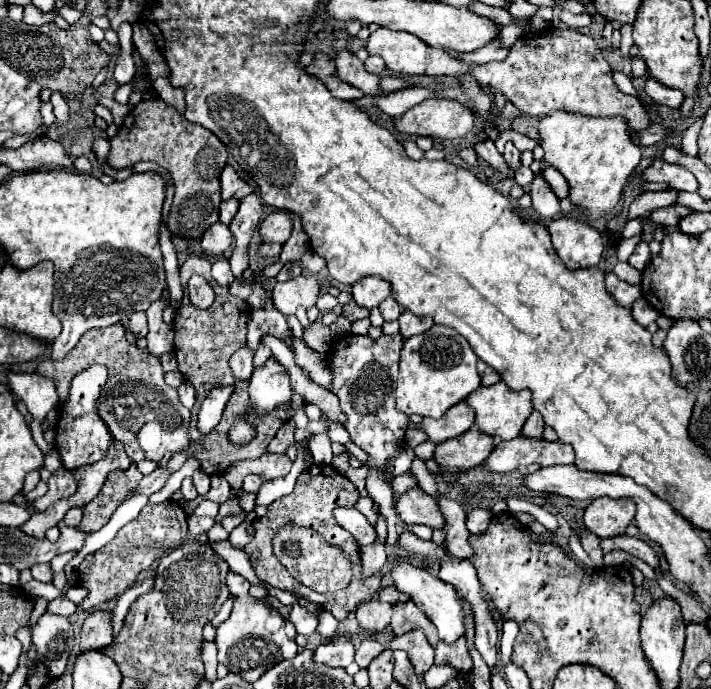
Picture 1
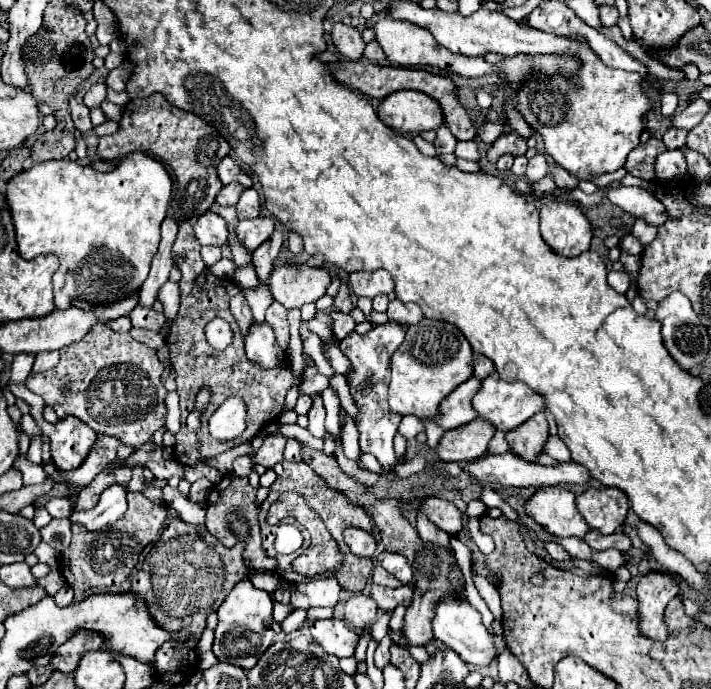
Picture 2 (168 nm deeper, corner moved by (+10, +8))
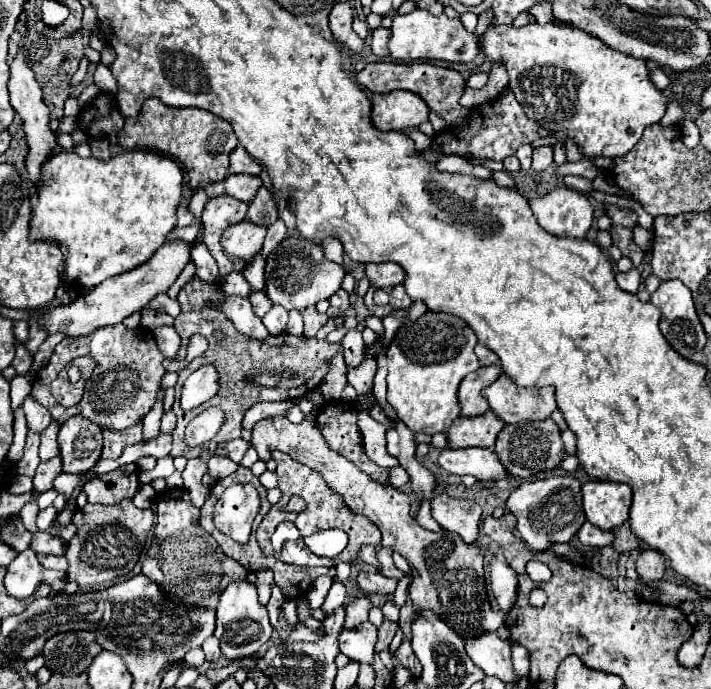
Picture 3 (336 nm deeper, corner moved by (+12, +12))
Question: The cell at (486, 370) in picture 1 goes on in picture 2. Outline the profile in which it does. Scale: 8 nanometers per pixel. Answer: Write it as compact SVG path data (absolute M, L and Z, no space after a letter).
M474 354L474 376L478 380L484 380L492 372L494 372L494 364L486 356L482 356L482 354Z

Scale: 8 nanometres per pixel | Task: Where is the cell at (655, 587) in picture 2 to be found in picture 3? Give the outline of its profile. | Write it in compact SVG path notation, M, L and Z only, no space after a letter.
M642 550L636 560L636 572L644 580L664 578L664 556L658 550Z

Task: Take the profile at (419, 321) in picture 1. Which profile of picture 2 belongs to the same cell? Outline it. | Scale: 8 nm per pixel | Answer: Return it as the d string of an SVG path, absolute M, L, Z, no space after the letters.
M392 298L386 314L388 314L390 320L394 320L396 324L402 324L402 326L418 324L418 320L422 320L422 310L420 310L418 304L412 304L412 302L404 304L398 298Z

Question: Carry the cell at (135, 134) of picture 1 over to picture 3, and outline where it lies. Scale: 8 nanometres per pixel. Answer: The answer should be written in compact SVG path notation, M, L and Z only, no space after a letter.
M148 98L138 118L128 118L122 132L118 132L118 142L124 148L144 148L162 152L178 160L188 176L188 184L204 188L214 182L222 182L228 176L228 156L238 146L238 138L232 126L198 108L170 108L156 98Z

